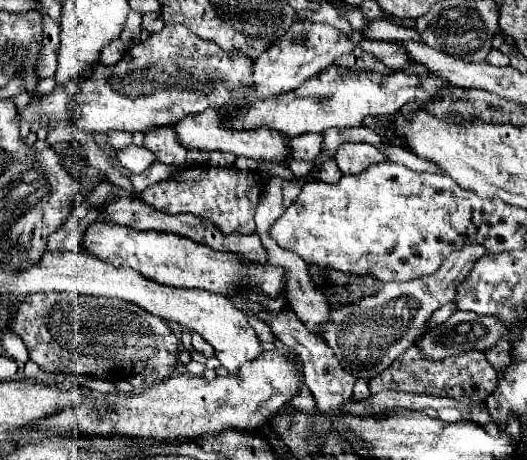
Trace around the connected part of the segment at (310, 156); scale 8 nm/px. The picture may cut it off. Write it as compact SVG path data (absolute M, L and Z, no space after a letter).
M316 133L300 135L300 137L294 137L294 139L290 141L290 145L292 145L292 159L314 161L314 159L320 155L322 135L316 135Z

